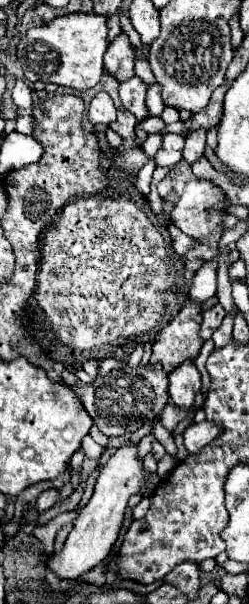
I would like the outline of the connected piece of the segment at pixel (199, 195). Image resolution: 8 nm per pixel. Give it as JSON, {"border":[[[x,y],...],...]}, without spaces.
{"border":[[[193,179],[185,185],[177,205],[173,207],[173,213],[171,213],[171,221],[189,237],[193,237],[197,241],[197,245],[193,245],[187,253],[185,253],[185,267],[191,271],[191,273],[197,273],[203,263],[211,261],[217,253],[219,253],[219,241],[221,241],[221,235],[223,235],[223,225],[225,225],[225,217],[223,215],[211,215],[211,211],[215,211],[215,207],[219,203],[223,203],[223,189],[217,187],[213,181],[207,181],[207,179]]]}

